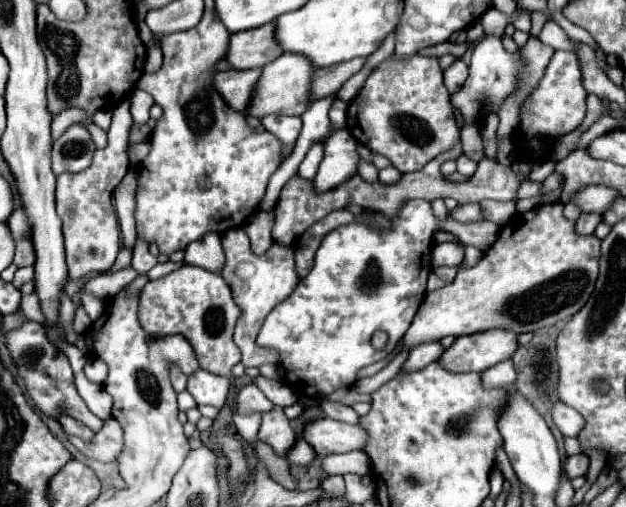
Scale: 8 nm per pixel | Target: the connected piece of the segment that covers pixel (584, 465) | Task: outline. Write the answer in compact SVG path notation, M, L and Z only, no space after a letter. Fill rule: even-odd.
M573 455L573 457L567 457L565 463L563 463L563 471L573 479L573 477L579 477L579 475L585 475L589 469L589 457L587 455Z

